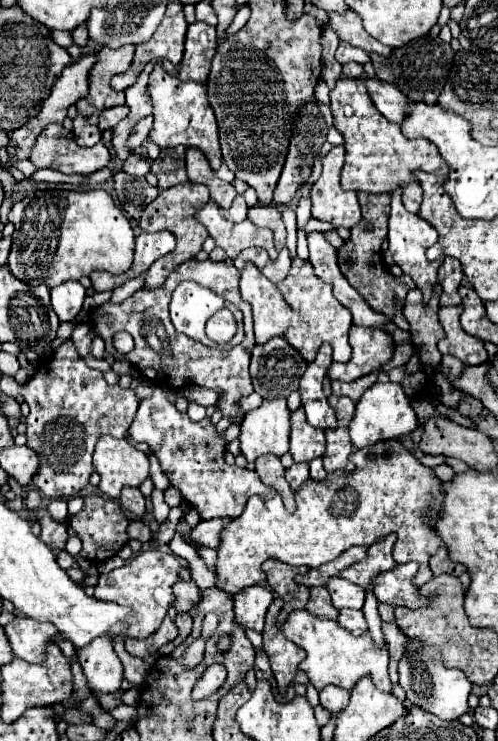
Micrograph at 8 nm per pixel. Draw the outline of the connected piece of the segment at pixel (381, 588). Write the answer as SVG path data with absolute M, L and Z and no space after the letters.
M415 561L395 565L393 569L379 573L373 581L373 593L381 603L389 605L403 605L409 609L417 609L427 605L431 599L419 593L419 587L413 585L413 577L419 565Z

